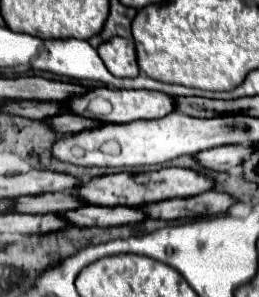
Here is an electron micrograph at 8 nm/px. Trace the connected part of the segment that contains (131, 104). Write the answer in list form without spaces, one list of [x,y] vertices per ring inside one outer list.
[[[94,88],[86,96],[72,98],[68,102],[70,110],[78,116],[94,118],[100,122],[134,122],[138,118],[164,118],[176,110],[176,102],[172,96],[152,90],[110,90],[110,88]]]

